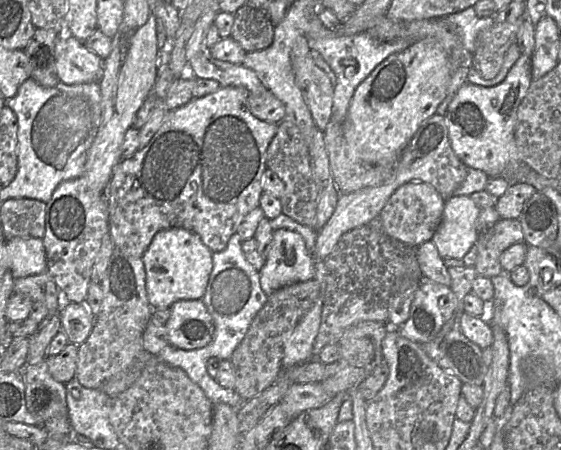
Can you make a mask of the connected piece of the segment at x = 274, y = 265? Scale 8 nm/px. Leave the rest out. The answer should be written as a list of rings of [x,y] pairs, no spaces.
[[[289,230],[274,231],[266,264],[260,271],[260,285],[264,293],[270,296],[283,287],[313,280],[316,277],[316,273],[316,261],[307,250],[302,236]]]

